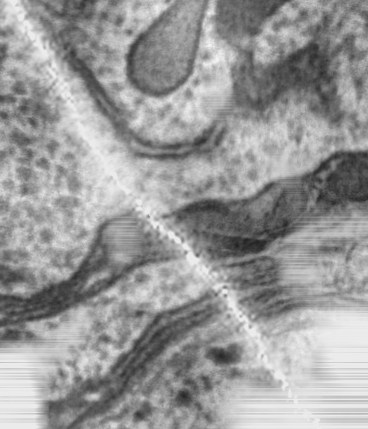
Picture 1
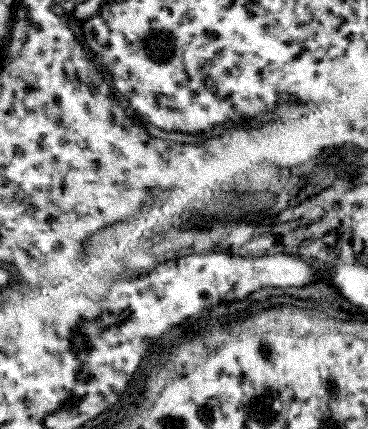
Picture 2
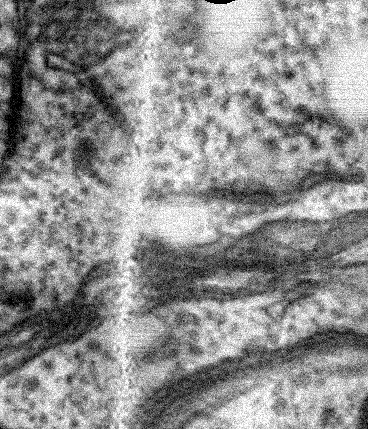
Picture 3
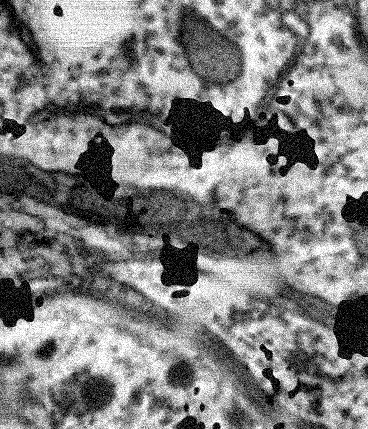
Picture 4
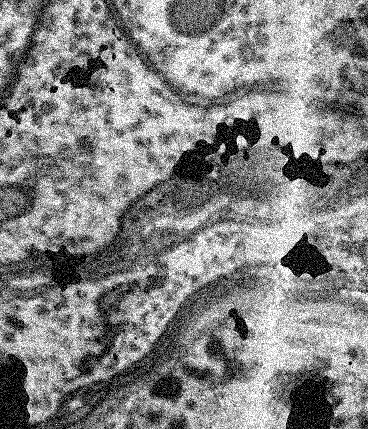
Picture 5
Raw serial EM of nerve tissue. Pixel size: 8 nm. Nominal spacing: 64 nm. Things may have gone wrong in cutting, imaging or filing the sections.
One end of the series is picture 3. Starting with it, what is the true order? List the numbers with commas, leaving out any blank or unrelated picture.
3, 2, 5, 4, 1

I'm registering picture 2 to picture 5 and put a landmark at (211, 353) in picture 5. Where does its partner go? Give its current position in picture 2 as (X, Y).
(186, 399)

